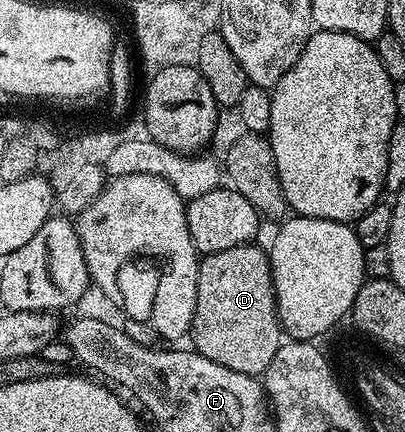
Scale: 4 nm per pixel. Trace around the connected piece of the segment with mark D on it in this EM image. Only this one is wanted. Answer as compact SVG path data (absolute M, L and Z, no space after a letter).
M244 243L219 253L204 256L197 264L195 285L195 315L191 328L192 350L199 352L215 365L227 365L235 373L247 373L254 377L264 376L271 357L275 357L283 342L281 323L277 320L277 306L273 296L273 278L269 256L253 243Z

